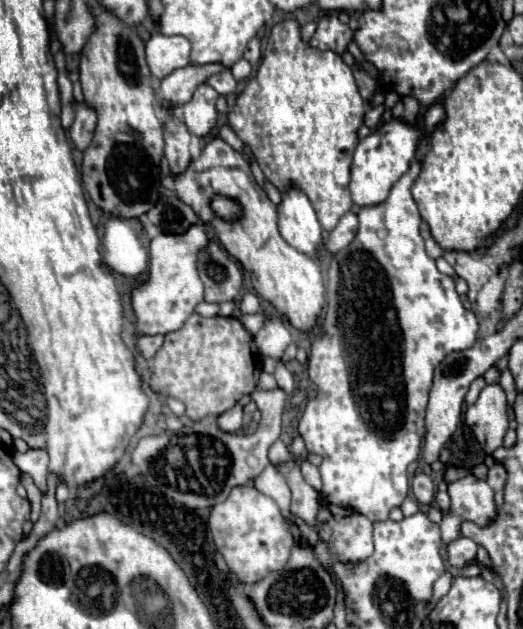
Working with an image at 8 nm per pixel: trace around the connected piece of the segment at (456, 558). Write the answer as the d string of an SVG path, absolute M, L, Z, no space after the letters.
M460 535L458 539L450 541L446 545L446 551L448 551L448 561L450 565L454 565L456 569L464 567L470 559L476 557L476 543L470 539L470 537L464 537Z

